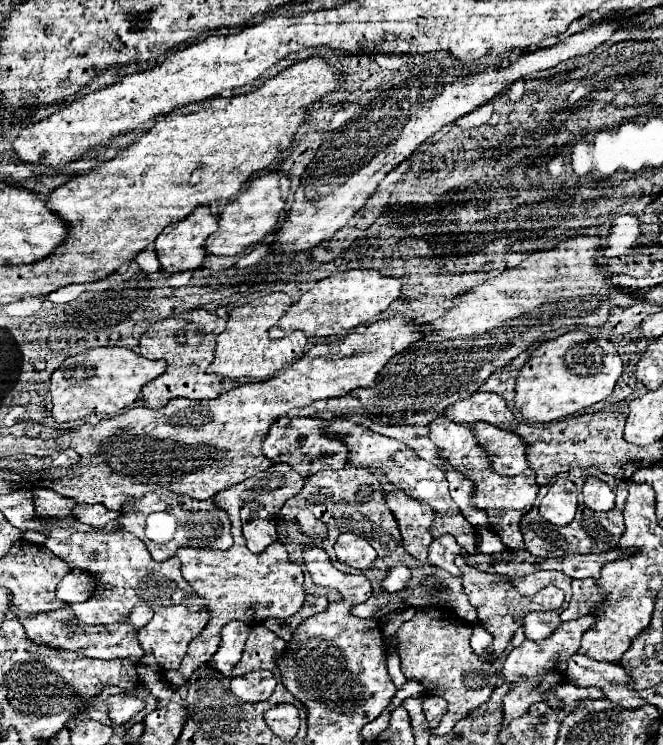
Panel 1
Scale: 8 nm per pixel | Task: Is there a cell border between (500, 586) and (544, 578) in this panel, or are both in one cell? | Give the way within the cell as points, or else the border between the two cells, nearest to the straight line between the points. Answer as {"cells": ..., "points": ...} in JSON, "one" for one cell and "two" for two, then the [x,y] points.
{"cells":"two","points":[[510,579],[512,587],[526,597],[535,595],[539,590],[550,585],[555,585],[557,588],[562,589]]}

